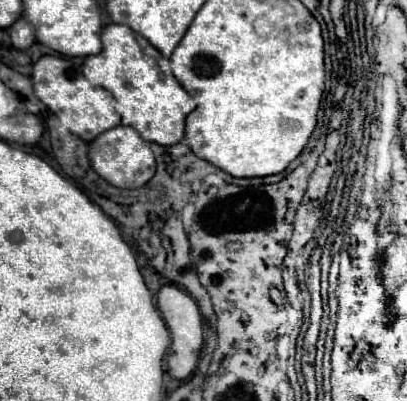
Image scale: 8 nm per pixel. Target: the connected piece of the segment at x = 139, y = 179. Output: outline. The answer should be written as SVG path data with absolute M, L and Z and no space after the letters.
M117 125L101 133L95 141L91 141L89 159L97 175L101 175L107 183L123 189L143 187L155 175L155 157L149 143L141 139L141 135L133 127L125 127L125 125Z

